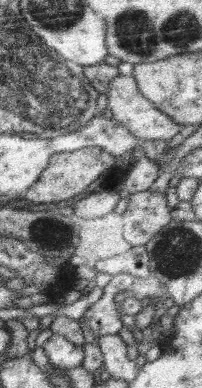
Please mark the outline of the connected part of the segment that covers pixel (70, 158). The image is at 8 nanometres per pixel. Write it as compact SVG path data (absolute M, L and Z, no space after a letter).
M98 146L87 147L75 152L57 153L51 157L50 165L43 171L41 178L27 191L25 196L30 205L64 202L81 192L87 190L87 186L94 184L104 172L109 171L115 164L116 156L107 152L105 148Z

